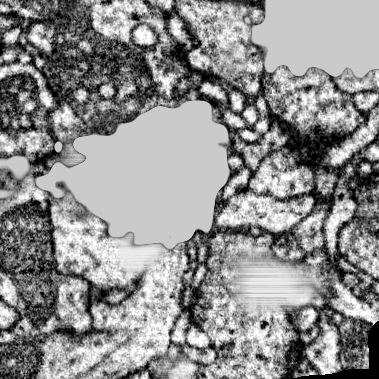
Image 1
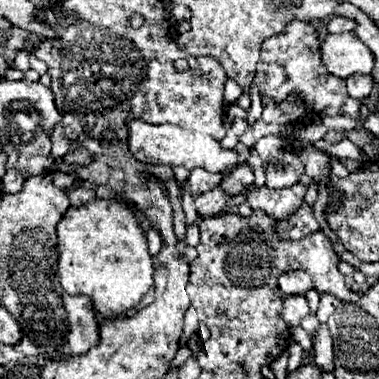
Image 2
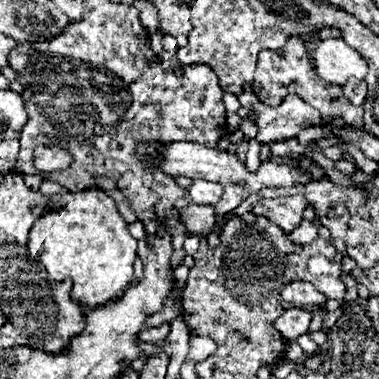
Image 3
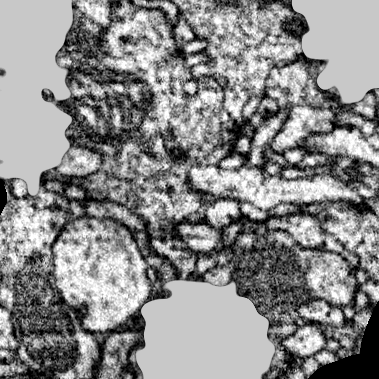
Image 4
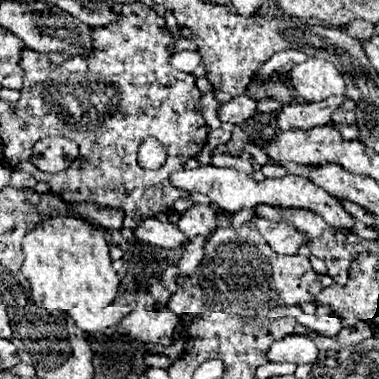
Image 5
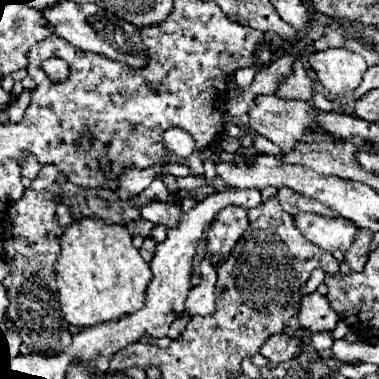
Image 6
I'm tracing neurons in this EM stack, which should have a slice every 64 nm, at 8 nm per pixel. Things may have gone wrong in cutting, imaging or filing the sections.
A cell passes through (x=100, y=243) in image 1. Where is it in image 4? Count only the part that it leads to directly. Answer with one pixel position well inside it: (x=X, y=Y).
(x=98, y=266)

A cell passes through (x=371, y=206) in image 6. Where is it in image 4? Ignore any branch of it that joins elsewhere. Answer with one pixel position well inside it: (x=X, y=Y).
(x=249, y=183)

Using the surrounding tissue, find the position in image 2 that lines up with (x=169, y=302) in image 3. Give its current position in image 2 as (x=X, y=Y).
(x=183, y=323)

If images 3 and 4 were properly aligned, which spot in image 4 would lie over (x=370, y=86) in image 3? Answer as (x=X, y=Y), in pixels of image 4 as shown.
(x=378, y=99)

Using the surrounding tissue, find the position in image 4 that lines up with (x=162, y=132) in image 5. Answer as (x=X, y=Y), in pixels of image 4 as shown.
(x=188, y=134)

